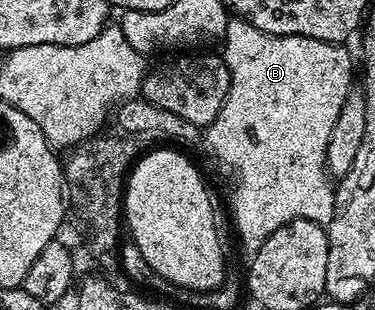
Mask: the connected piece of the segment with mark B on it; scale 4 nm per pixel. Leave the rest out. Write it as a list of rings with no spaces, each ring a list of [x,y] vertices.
[[[229,17],[228,27],[222,39],[222,57],[230,72],[230,88],[218,116],[206,127],[206,142],[208,138],[208,150],[225,166],[232,170],[237,178],[236,187],[232,190],[232,222],[236,225],[236,234],[240,237],[242,245],[248,252],[254,252],[262,248],[262,244],[282,224],[290,224],[290,220],[305,218],[321,224],[327,224],[334,216],[334,204],[336,192],[330,181],[328,167],[324,165],[326,160],[326,144],[330,144],[330,132],[334,129],[334,120],[338,120],[338,112],[342,112],[342,104],[346,104],[346,96],[354,90],[354,58],[348,55],[348,46],[338,42],[323,42],[322,40],[310,40],[306,36],[274,36],[254,28],[244,18]]]

